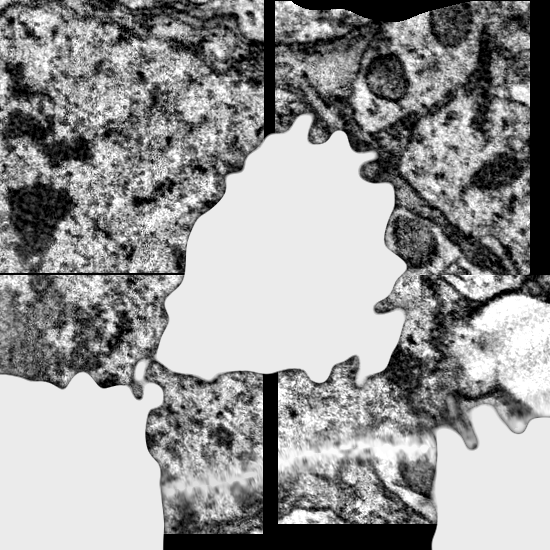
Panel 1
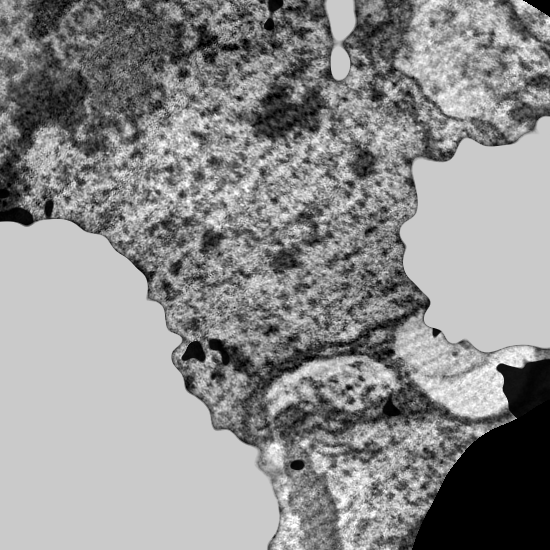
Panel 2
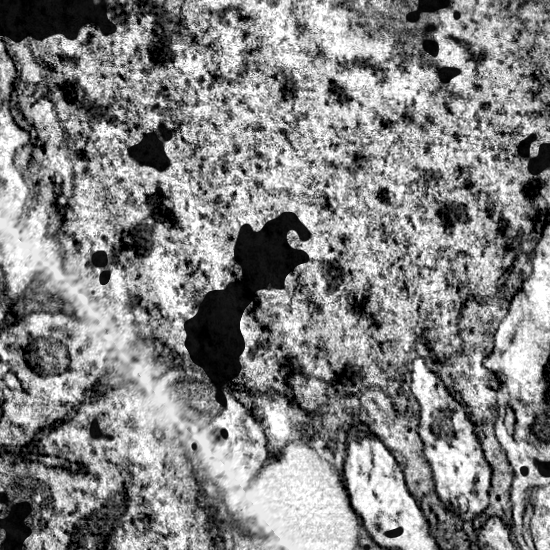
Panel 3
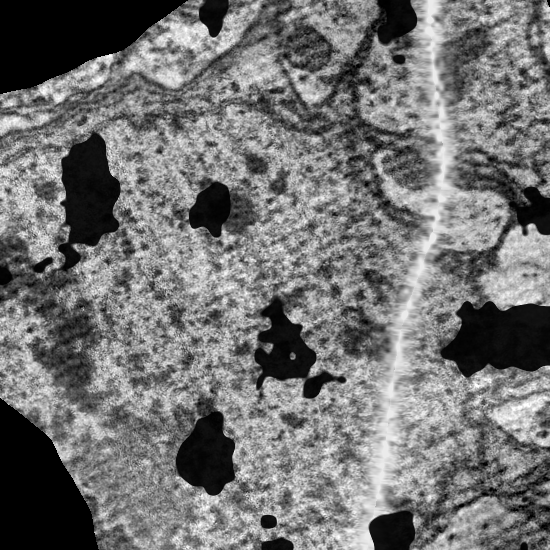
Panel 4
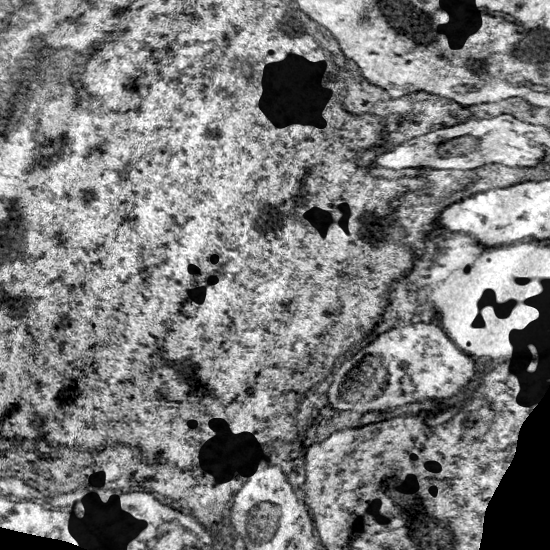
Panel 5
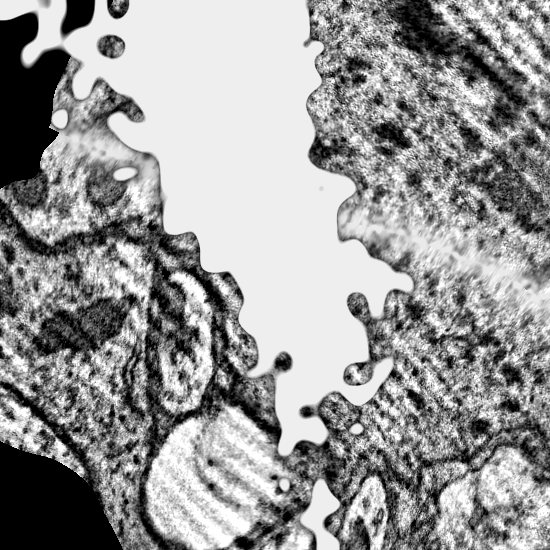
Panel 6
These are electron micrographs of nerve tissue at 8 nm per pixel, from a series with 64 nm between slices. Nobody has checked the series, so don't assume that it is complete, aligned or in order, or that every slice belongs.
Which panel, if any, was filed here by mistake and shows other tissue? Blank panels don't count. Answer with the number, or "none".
none

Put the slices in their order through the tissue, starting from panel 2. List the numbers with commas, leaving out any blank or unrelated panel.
2, 6, 4, 1, 5, 3

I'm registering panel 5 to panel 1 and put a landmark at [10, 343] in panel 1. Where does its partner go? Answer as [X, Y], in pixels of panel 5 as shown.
[19, 94]

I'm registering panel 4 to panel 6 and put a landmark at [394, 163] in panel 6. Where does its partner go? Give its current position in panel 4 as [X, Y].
[201, 325]

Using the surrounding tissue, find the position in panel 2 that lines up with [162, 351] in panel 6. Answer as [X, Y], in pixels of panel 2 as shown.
[344, 413]

